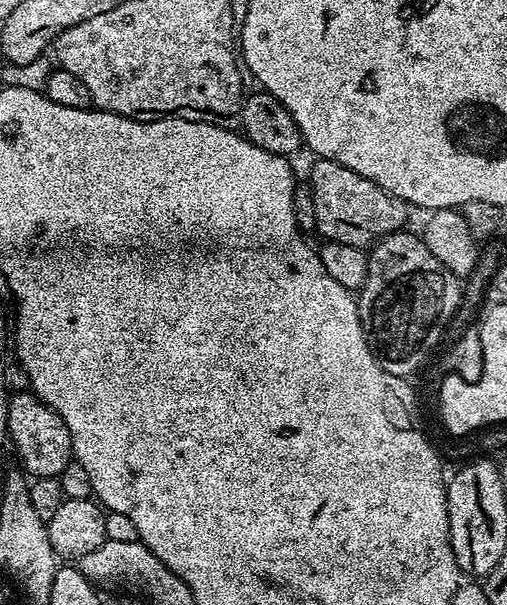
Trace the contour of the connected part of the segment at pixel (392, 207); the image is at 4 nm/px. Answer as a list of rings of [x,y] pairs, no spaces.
[[[313,159],[312,164],[312,198],[311,208],[316,219],[315,231],[321,232],[324,240],[346,242],[346,246],[358,246],[371,249],[383,236],[401,231],[408,220],[409,205],[391,196],[382,186],[370,182],[370,178],[362,178],[362,174],[354,174],[354,170],[346,170],[333,160]]]

